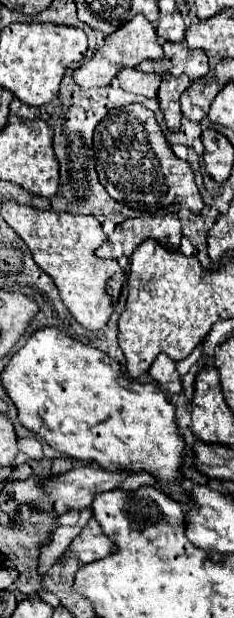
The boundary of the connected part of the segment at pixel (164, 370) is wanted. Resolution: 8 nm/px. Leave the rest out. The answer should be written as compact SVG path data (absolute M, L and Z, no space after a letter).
M158 354L158 358L150 366L150 376L170 394L182 392L182 378L176 370L176 362L172 358L168 358L166 354Z

